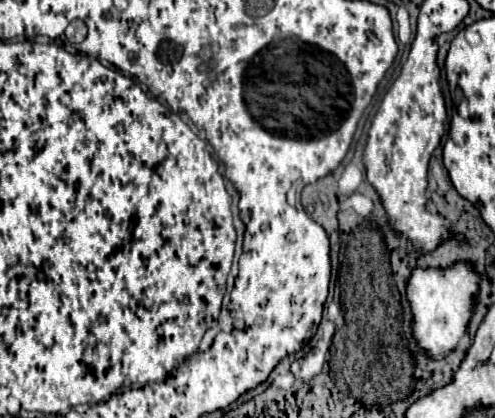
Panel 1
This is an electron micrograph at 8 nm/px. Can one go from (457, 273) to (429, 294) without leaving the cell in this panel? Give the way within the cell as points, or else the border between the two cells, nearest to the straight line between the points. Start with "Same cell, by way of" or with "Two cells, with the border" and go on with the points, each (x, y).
Same cell, by way of (439, 285)

